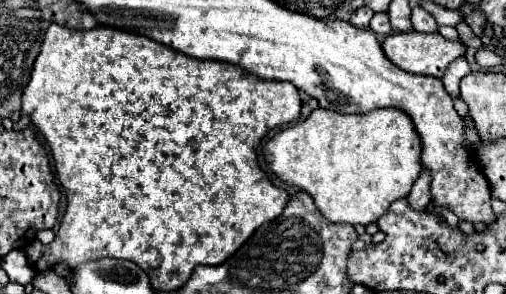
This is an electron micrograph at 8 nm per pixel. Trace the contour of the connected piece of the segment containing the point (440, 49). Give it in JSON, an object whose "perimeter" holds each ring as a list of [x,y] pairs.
{"perimeter":[[[402,32],[390,34],[382,44],[386,56],[402,70],[412,74],[436,76],[444,74],[446,66],[466,54],[466,46],[442,38],[438,32]]]}

